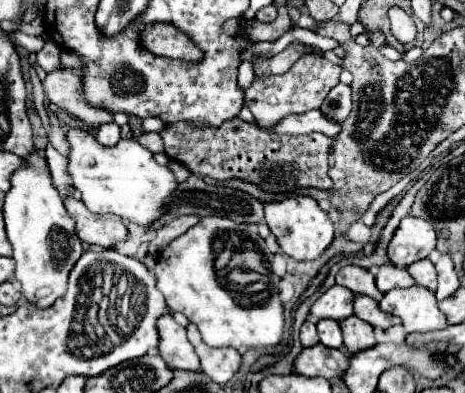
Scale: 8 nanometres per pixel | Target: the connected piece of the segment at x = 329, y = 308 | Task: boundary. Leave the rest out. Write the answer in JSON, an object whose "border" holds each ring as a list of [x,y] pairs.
{"border":[[[333,286],[329,288],[311,308],[311,316],[315,318],[331,318],[331,320],[345,320],[353,316],[353,294],[347,288]]]}

